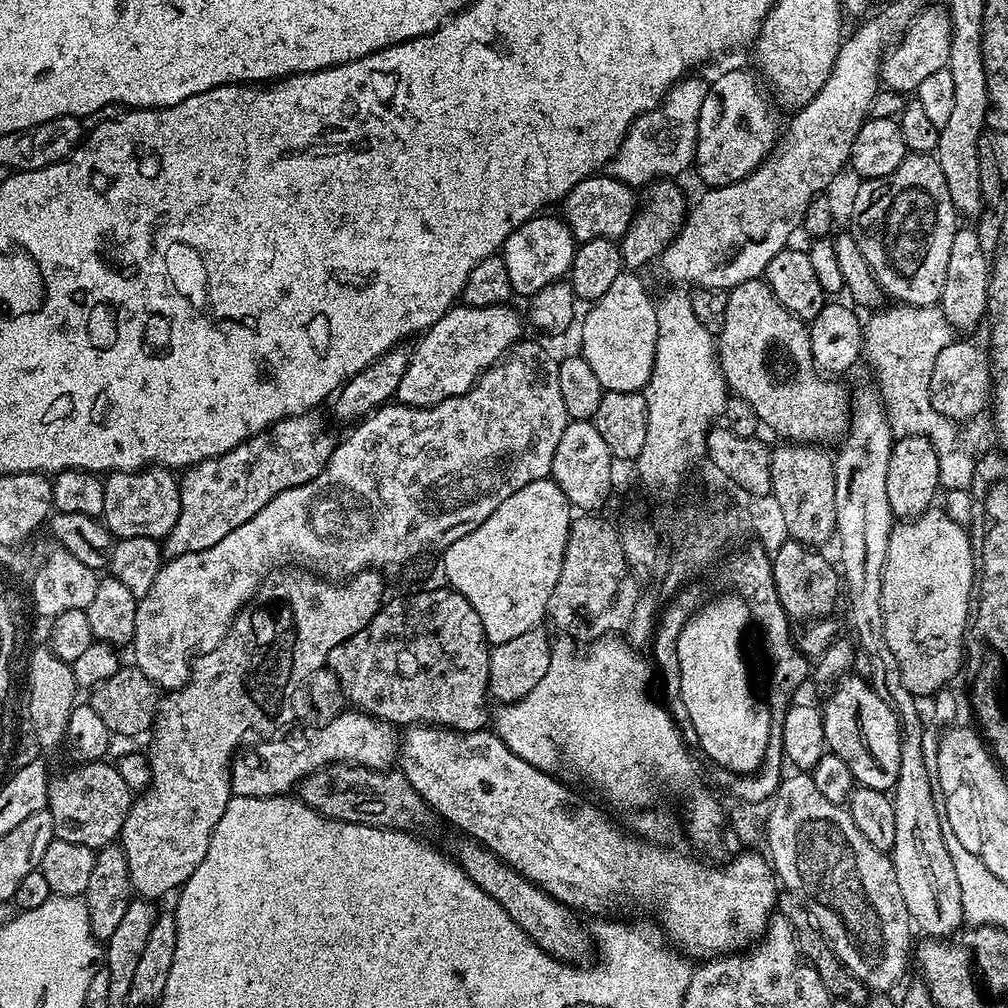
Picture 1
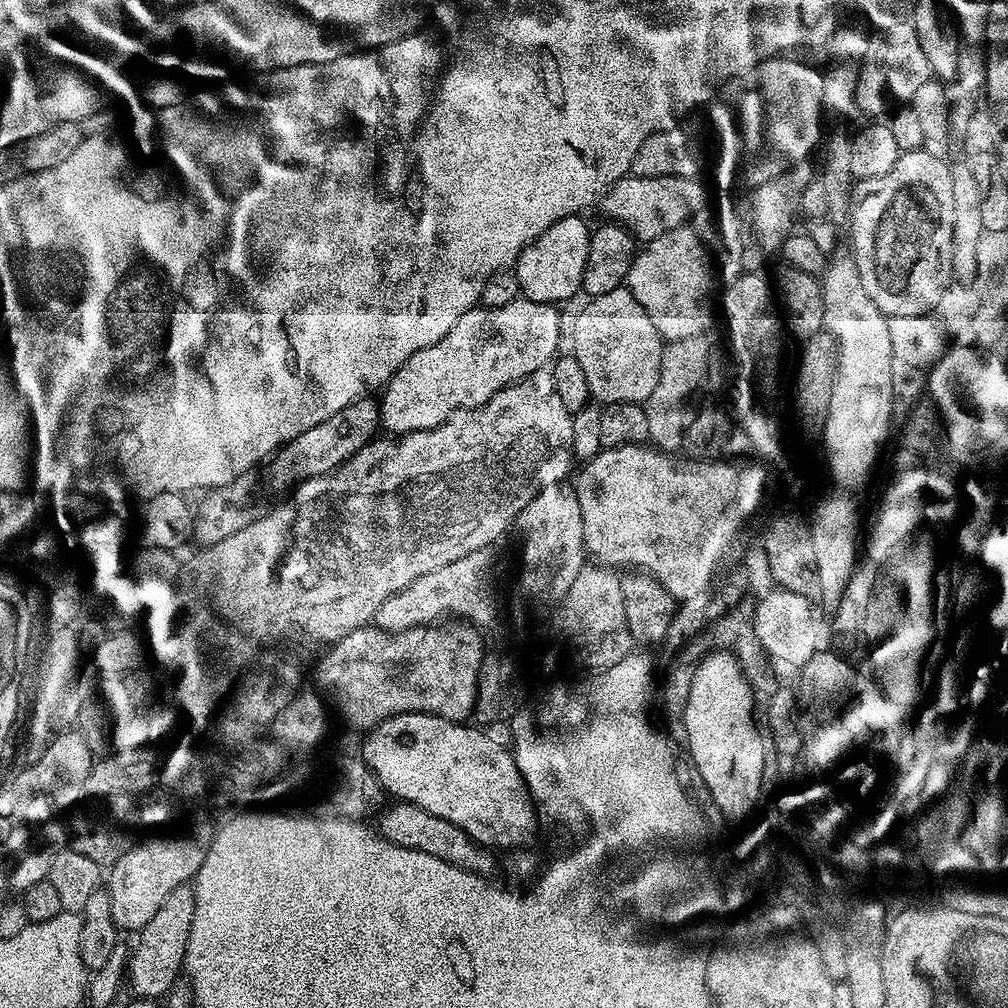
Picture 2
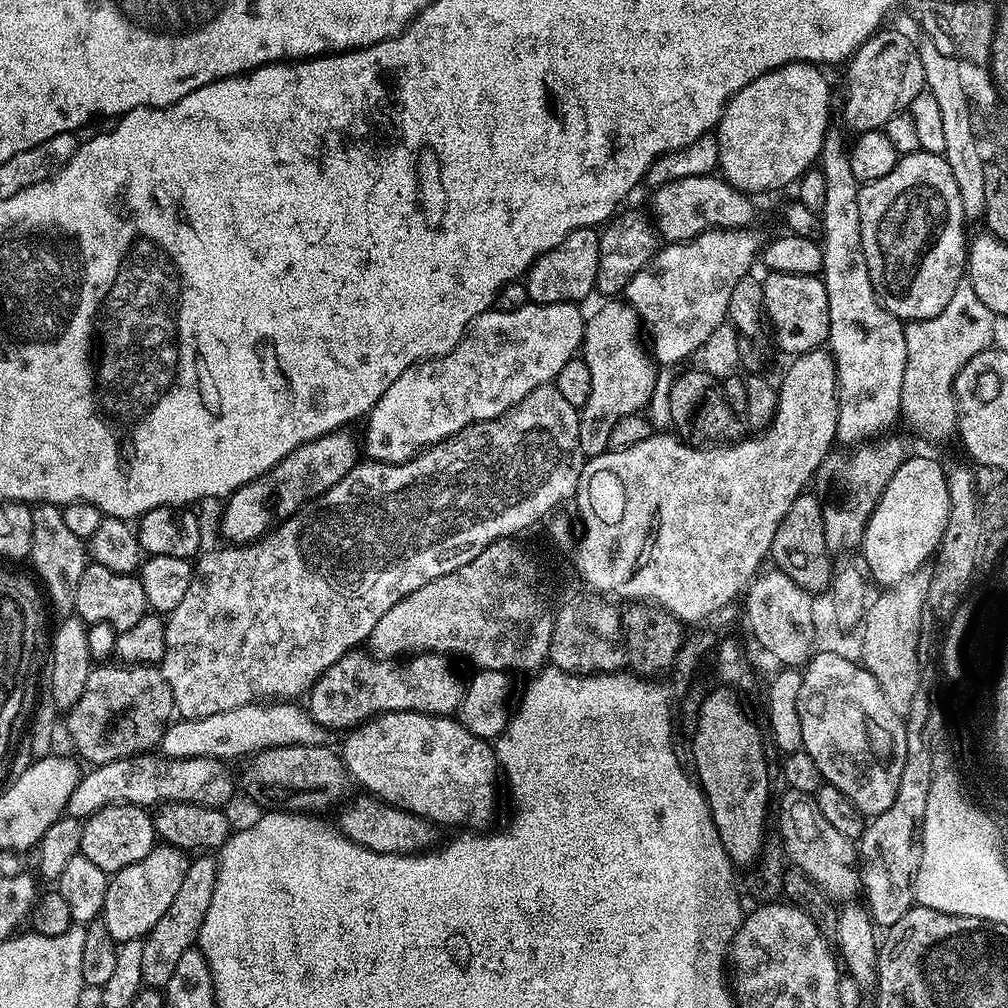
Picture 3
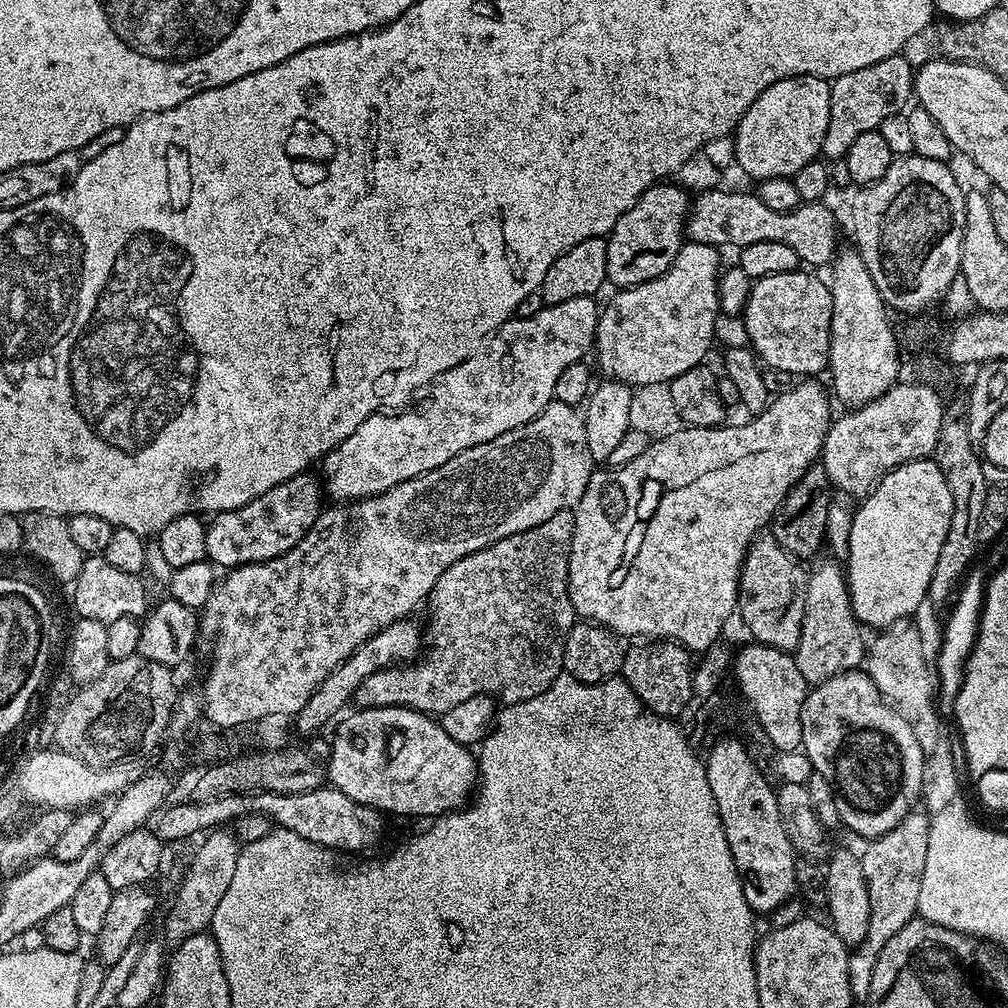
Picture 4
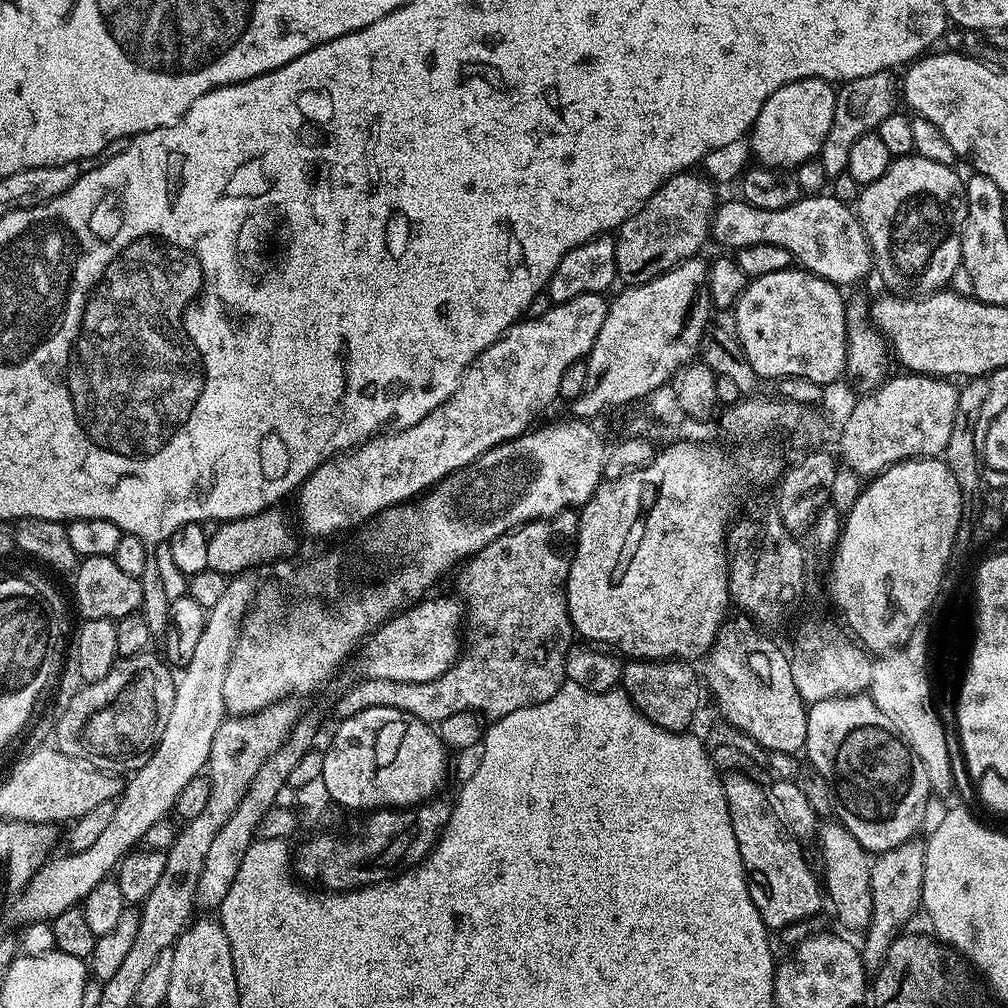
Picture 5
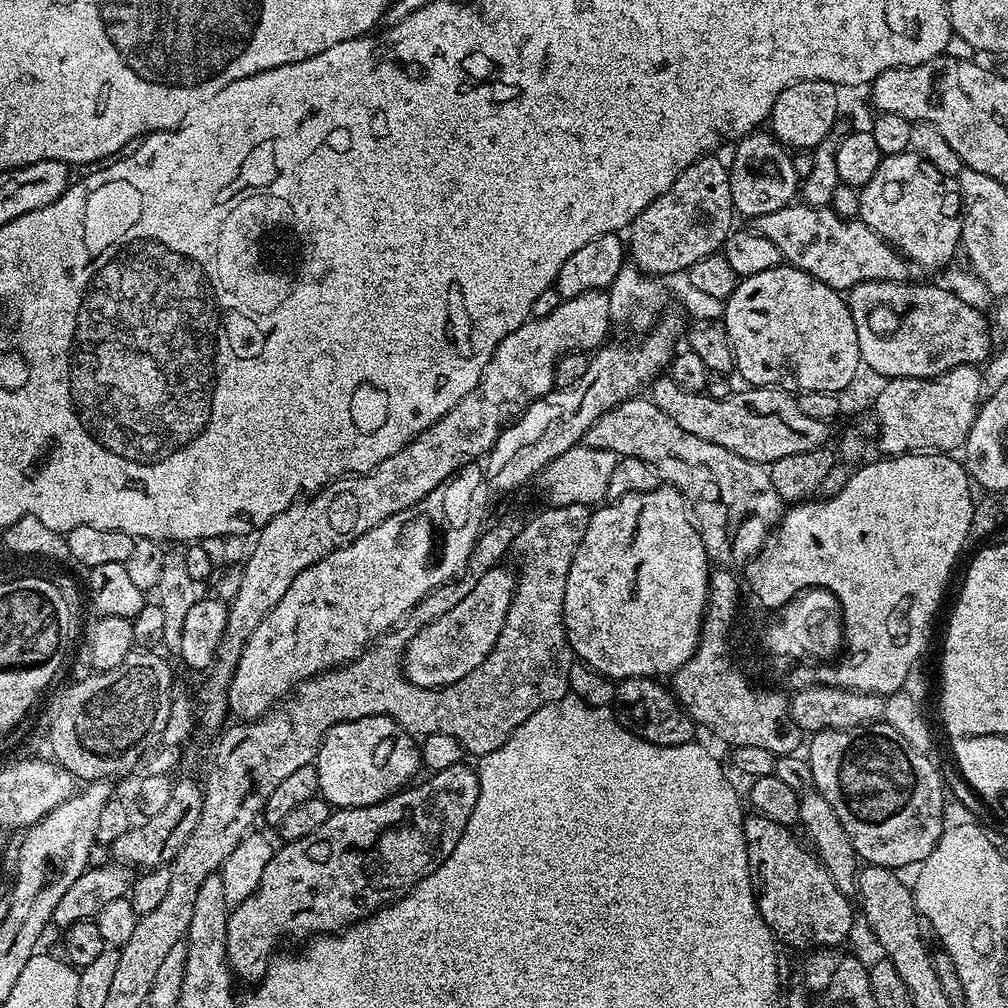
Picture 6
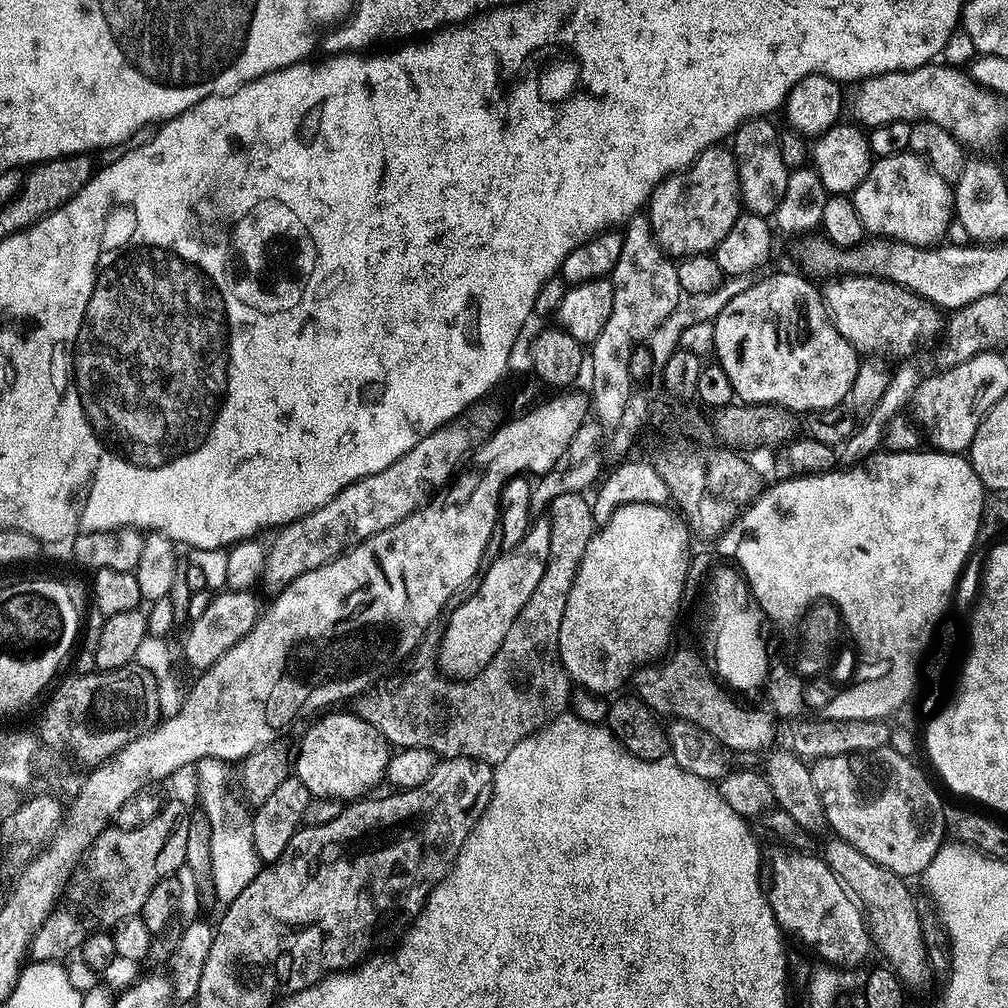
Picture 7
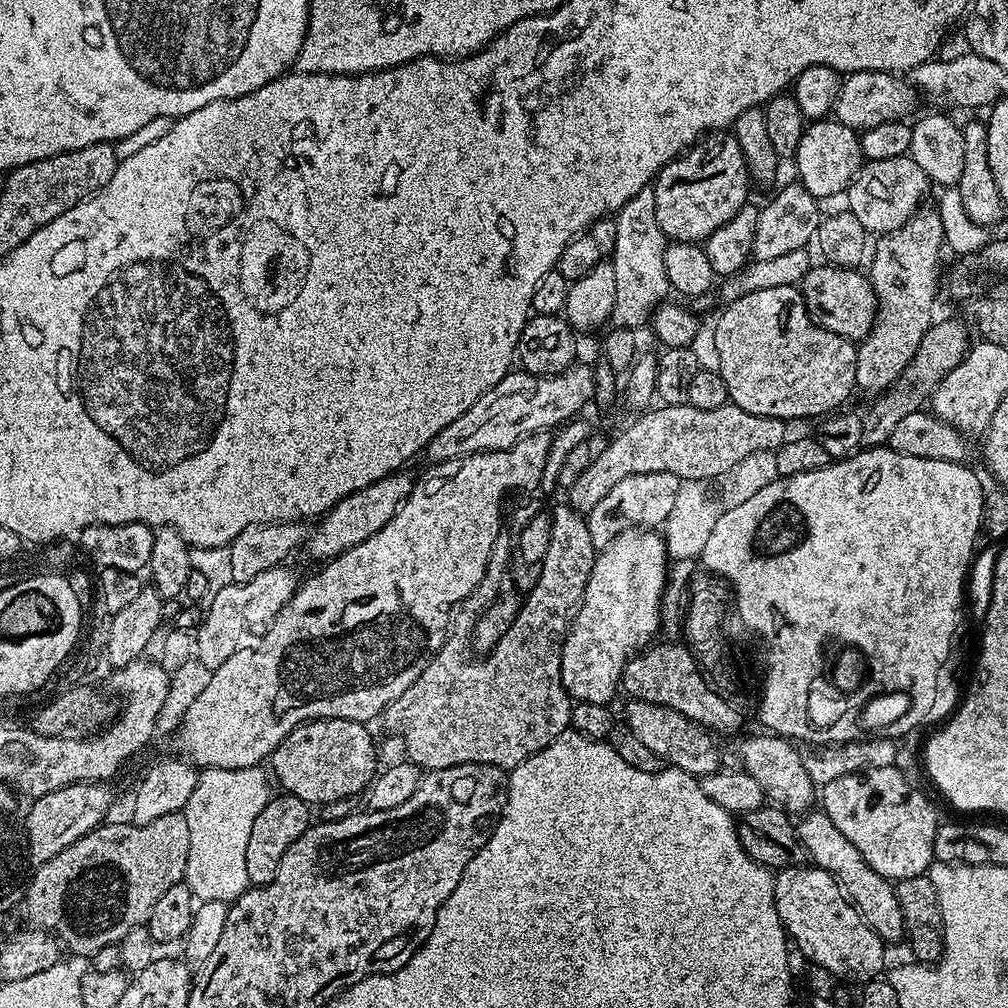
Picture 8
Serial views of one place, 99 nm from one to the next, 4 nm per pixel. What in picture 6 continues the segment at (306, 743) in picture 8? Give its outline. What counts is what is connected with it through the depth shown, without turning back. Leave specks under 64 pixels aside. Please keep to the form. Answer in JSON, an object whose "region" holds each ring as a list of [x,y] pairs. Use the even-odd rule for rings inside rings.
{"region":[[[388,716],[358,718],[330,728],[316,751],[318,792],[336,808],[361,808],[396,795],[409,783],[422,761],[411,732]]]}

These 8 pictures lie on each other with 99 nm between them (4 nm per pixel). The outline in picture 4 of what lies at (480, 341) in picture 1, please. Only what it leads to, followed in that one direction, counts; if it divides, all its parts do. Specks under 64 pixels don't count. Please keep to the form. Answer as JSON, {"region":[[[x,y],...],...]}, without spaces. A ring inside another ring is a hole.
{"region":[[[590,296],[570,298],[570,302],[547,305],[538,310],[534,318],[506,321],[470,354],[470,358],[458,362],[458,366],[439,377],[438,383],[431,389],[432,396],[426,397],[417,408],[409,407],[395,414],[377,414],[366,418],[366,422],[362,422],[362,426],[358,426],[350,438],[323,457],[322,484],[327,495],[332,495],[336,502],[355,502],[377,496],[410,478],[418,478],[450,462],[450,458],[462,454],[462,450],[470,450],[470,446],[490,442],[490,438],[498,438],[533,420],[547,404],[553,403],[554,386],[562,370],[584,360],[587,352],[589,355],[593,351],[596,324],[600,321],[600,308],[596,302]]]}

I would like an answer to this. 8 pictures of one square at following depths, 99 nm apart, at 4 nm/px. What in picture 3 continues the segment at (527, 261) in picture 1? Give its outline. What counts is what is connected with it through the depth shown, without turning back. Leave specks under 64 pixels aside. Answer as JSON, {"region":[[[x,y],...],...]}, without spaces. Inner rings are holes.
{"region":[[[579,228],[571,232],[554,250],[543,252],[526,273],[528,299],[533,304],[566,304],[584,302],[588,295],[593,295],[598,274],[598,254],[600,253],[600,232],[596,228]]]}

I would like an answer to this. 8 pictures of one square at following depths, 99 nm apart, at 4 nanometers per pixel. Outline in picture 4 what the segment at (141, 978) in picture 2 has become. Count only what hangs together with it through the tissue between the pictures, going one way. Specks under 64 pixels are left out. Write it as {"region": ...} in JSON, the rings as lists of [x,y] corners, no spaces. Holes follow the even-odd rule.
{"region":[[[212,830],[200,841],[201,844],[197,846],[196,853],[193,854],[192,861],[184,872],[180,889],[176,892],[176,901],[173,902],[172,909],[164,920],[162,936],[172,946],[177,946],[192,935],[207,933],[211,929],[214,910],[218,910],[218,902],[222,902],[230,881],[234,878],[234,870],[238,870],[242,844],[231,831]]]}

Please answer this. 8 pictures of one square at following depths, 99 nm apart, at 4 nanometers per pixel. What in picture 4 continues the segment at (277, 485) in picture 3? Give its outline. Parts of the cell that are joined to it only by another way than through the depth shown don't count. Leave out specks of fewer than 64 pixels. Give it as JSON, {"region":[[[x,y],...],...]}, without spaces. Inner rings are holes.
{"region":[[[313,474],[295,475],[252,499],[245,507],[217,513],[211,519],[212,524],[207,525],[208,562],[219,569],[231,570],[246,564],[270,561],[288,553],[308,533],[322,511],[324,490],[319,477]]]}

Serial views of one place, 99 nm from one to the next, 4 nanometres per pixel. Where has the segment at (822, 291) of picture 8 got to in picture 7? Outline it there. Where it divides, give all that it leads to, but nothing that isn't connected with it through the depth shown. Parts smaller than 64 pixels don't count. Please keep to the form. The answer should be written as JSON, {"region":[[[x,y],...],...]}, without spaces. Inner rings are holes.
{"region":[[[842,276],[831,281],[832,284],[828,289],[823,289],[822,299],[832,317],[832,323],[836,325],[837,330],[842,334],[842,338],[846,338],[846,342],[850,342],[855,346],[857,353],[863,354],[868,358],[880,358],[876,356],[897,356],[900,362],[904,362],[907,356],[915,354],[919,348],[924,348],[927,344],[932,344],[936,340],[936,335],[942,332],[942,312],[935,304],[931,304],[929,300],[923,300],[921,296],[916,296],[908,288],[903,288],[897,284],[892,284],[888,280],[879,280],[876,276]]]}

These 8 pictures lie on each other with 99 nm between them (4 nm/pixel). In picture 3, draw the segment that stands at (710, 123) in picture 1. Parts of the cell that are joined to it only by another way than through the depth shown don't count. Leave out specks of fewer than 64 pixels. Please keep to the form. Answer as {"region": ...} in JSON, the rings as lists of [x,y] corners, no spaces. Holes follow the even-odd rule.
{"region":[[[787,64],[754,78],[754,82],[732,96],[732,101],[724,108],[714,137],[720,151],[719,171],[723,179],[739,192],[757,194],[767,188],[795,185],[802,173],[819,161],[824,138],[830,131],[828,120],[824,117],[824,87],[828,80],[820,72],[823,71],[815,64]]]}

